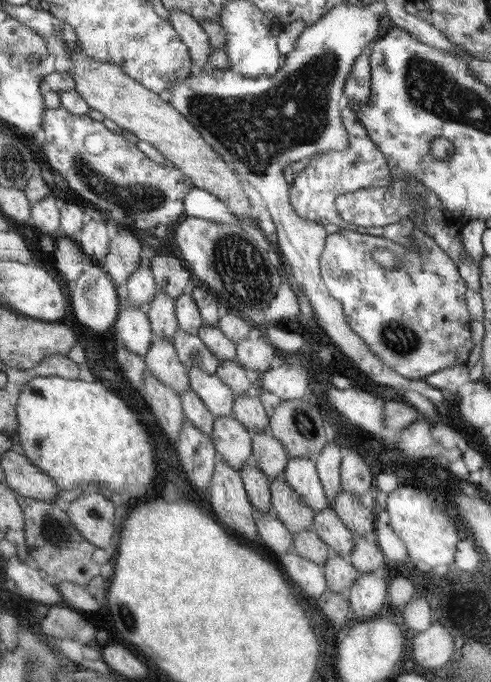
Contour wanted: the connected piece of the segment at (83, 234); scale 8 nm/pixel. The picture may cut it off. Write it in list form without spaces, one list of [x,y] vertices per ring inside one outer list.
[[[90,220],[84,228],[74,234],[73,241],[98,266],[102,266],[110,247],[110,239],[106,234],[106,226]]]

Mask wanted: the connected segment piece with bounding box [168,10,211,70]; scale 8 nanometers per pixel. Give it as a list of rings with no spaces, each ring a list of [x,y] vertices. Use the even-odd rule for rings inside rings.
[[[168,10],[172,27],[179,33],[182,43],[191,52],[191,62],[200,66],[202,70],[208,70],[208,55],[210,55],[210,40],[202,30],[202,25],[192,18],[187,12],[181,10]]]

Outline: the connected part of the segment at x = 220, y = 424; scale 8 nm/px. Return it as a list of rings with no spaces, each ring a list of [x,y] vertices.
[[[234,417],[216,418],[211,434],[215,451],[227,464],[240,470],[251,456],[251,432]]]

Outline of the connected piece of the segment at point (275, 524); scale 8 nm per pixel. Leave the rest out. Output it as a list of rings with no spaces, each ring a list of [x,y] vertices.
[[[274,511],[257,513],[255,521],[266,550],[279,556],[293,546],[293,534],[278,520]]]

